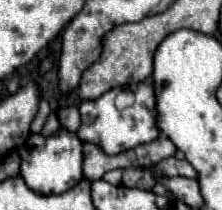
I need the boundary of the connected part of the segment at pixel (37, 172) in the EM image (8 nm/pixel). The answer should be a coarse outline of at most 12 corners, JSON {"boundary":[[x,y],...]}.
{"boundary":[[64,126],[30,134],[20,174],[38,194],[62,194],[82,176],[82,140]]}

